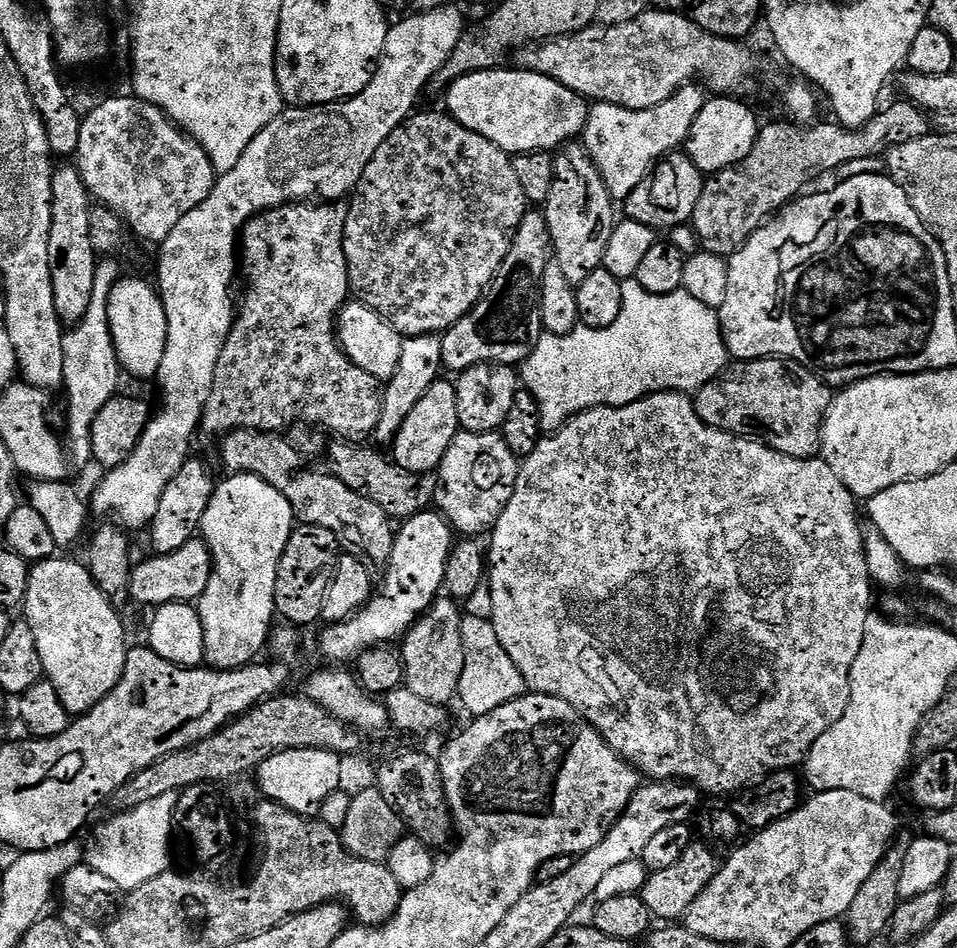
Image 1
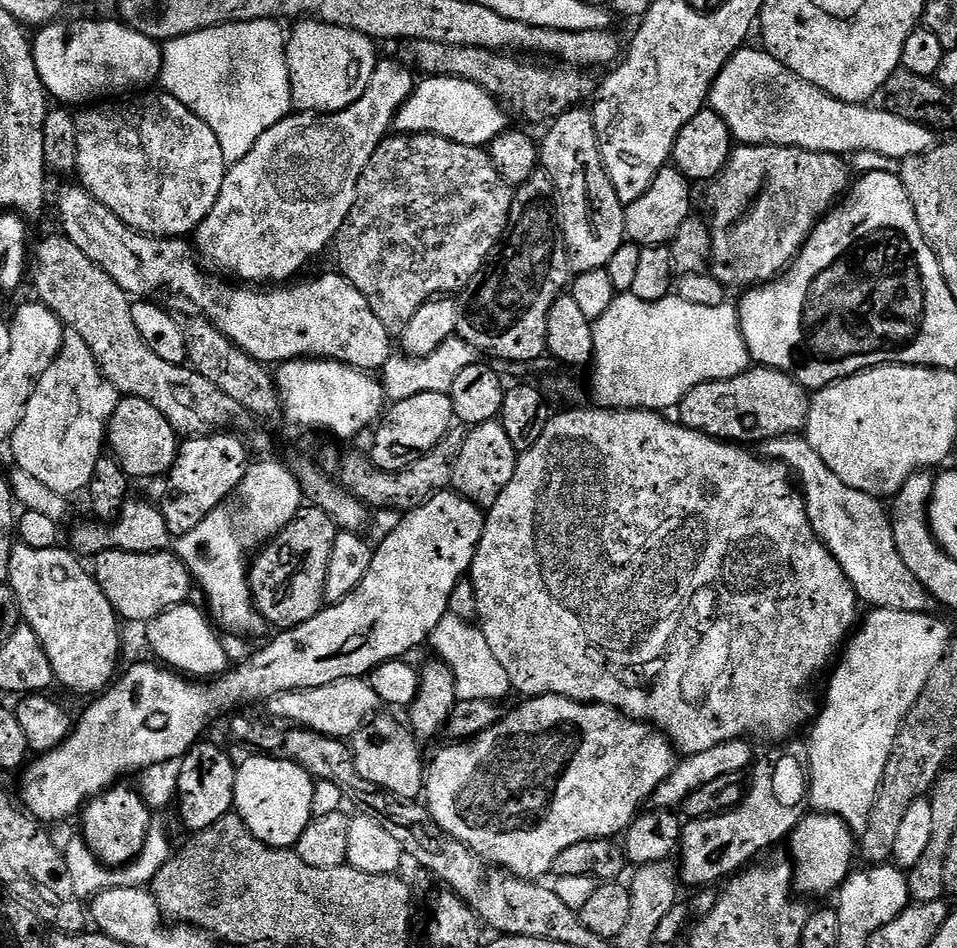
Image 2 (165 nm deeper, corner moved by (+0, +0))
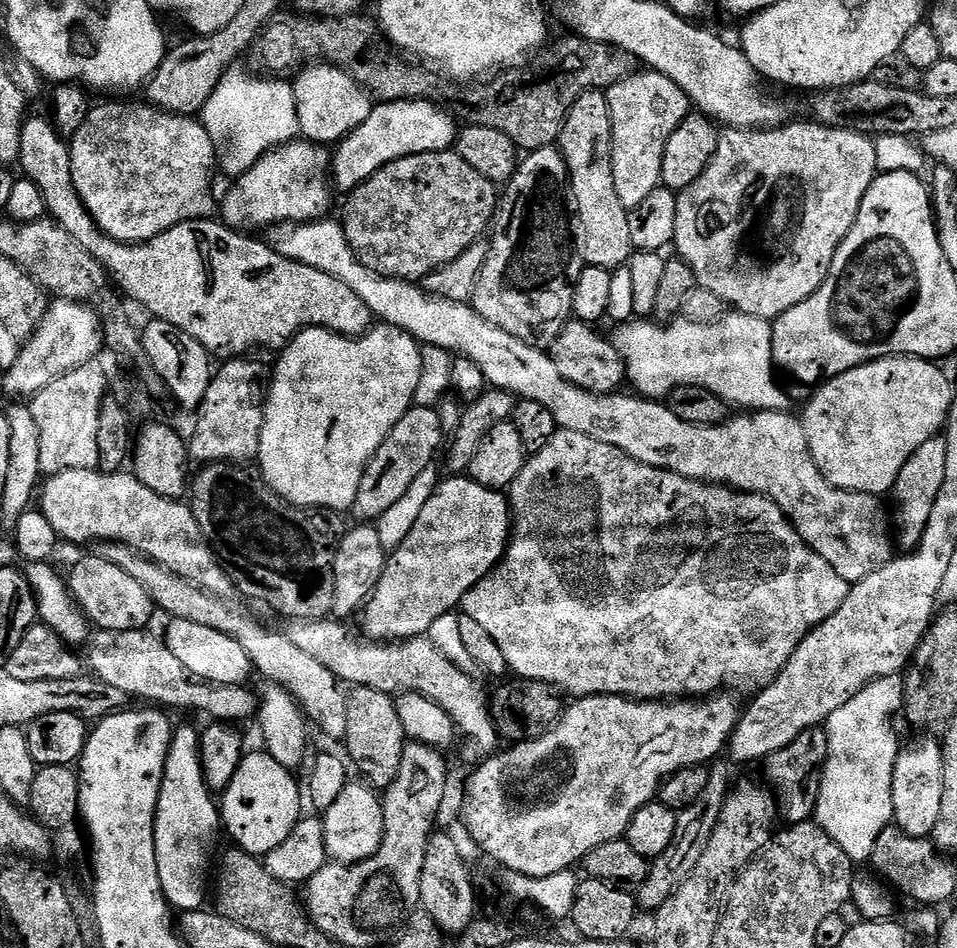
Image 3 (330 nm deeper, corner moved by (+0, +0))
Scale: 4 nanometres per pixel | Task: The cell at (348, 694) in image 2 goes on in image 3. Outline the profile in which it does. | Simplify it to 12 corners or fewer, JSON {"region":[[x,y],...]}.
{"region":[[97,631],[91,675],[130,698],[205,712],[257,715],[244,684],[201,678],[151,631]]}

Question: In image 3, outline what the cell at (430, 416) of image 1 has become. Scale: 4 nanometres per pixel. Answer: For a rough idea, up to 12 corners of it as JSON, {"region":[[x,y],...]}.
{"region":[[435,407],[398,418],[364,467],[350,512],[375,522],[433,467]]}

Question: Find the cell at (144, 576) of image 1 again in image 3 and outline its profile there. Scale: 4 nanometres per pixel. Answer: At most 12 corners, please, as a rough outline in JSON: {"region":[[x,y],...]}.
{"region":[[89,554],[66,583],[89,623],[139,632],[154,613],[146,586]]}

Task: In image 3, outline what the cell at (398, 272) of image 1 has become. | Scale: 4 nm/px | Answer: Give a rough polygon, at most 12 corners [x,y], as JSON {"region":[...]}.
{"region":[[449,150],[347,200],[356,257],[420,282],[489,231],[498,188]]}

